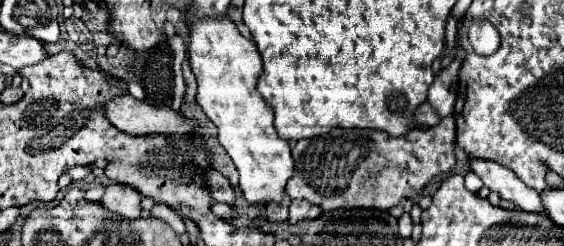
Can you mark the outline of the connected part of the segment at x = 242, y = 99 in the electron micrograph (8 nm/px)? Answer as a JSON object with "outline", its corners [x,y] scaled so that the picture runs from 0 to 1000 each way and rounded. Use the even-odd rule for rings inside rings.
{"outline":[[[408,69],[401,77],[358,77],[358,93],[337,93],[337,142],[333,142],[333,240],[340,264],[340,297],[351,329],[351,386],[348,411],[365,459],[365,476],[387,516],[387,573],[401,606],[401,622],[411,638],[422,703],[426,703],[426,768],[433,785],[433,809],[443,833],[475,833],[475,825],[496,825],[511,728],[521,711],[521,646],[514,630],[511,573],[493,557],[486,524],[486,451],[479,427],[472,427],[472,402],[454,362],[457,313],[465,297],[465,240],[450,183],[450,167],[429,150],[411,93]]]}

